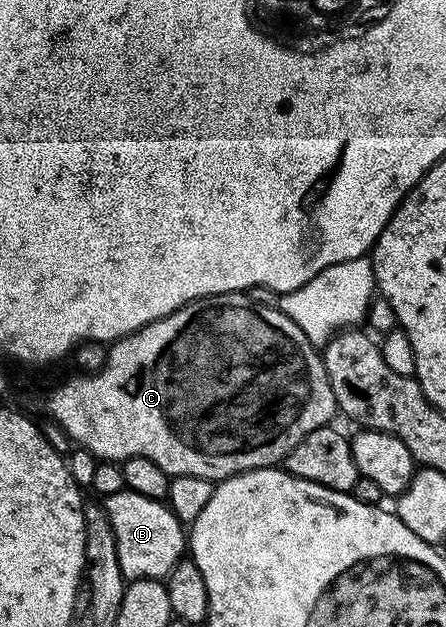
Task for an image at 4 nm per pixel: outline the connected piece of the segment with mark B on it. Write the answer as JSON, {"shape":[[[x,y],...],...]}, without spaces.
{"shape":[[[122,488],[118,493],[104,497],[104,508],[108,523],[112,523],[112,535],[116,535],[116,555],[127,582],[140,579],[162,581],[169,577],[176,563],[183,560],[187,552],[188,533],[165,500],[157,501],[148,495]]]}

